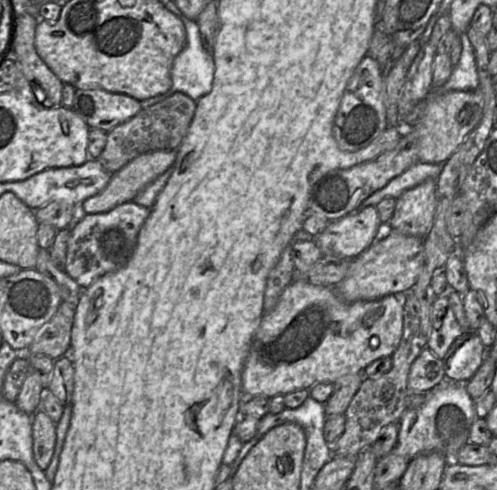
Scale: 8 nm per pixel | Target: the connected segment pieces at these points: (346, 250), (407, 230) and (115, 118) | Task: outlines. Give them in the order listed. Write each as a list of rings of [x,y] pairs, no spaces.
[[[375,206],[329,221],[325,229],[315,237],[316,245],[323,256],[353,259],[367,250],[375,241],[381,220]]]
[[[429,179],[396,199],[389,226],[393,232],[425,238],[431,229],[435,208],[436,181]]]
[[[76,89],[72,109],[91,129],[107,133],[134,117],[143,108],[139,100],[126,94],[102,89]]]

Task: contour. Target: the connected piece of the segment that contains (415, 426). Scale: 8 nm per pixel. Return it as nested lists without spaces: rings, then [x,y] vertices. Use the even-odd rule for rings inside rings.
[[[443,379],[430,391],[430,397],[421,406],[404,411],[398,421],[398,439],[391,452],[410,460],[420,454],[435,452],[444,455],[447,463],[456,462],[455,455],[469,442],[470,429],[477,418],[474,400],[467,392],[466,384],[454,380]]]

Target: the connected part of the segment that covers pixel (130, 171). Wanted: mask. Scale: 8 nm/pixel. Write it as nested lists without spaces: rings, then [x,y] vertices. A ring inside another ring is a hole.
[[[156,150],[141,154],[113,174],[108,185],[97,195],[86,199],[80,208],[86,214],[104,213],[133,199],[150,183],[171,169],[176,150]]]

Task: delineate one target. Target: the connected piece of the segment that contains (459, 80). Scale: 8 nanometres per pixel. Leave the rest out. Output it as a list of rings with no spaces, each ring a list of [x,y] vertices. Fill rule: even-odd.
[[[466,33],[460,34],[460,39],[462,49],[457,65],[452,69],[447,82],[442,87],[432,89],[432,94],[478,89],[479,78],[472,45]]]

